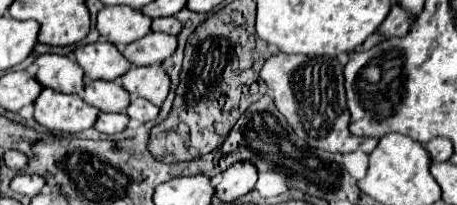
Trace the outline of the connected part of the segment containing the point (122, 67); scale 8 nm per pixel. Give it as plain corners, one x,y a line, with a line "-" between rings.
112,43
84,45
84,47
78,47
74,53
78,59
78,65
84,69
88,79
116,81
132,67
132,63

